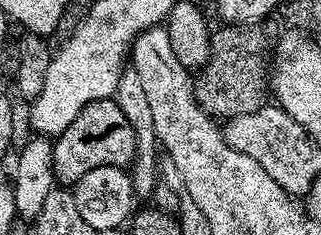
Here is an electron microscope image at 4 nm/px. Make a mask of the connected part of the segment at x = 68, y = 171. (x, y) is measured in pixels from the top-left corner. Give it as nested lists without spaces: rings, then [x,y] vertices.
[[[114,98],[98,99],[85,105],[85,109],[73,117],[70,125],[54,136],[53,144],[52,171],[56,180],[63,185],[74,185],[81,177],[85,177],[85,173],[89,173],[89,169],[127,169],[135,160],[135,130],[133,125],[129,125],[129,117],[121,113],[121,105],[117,105]]]

